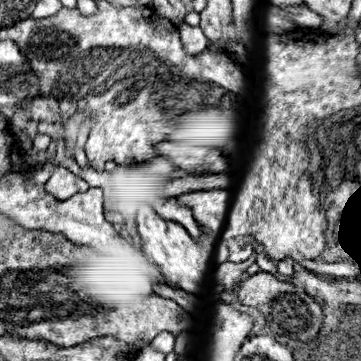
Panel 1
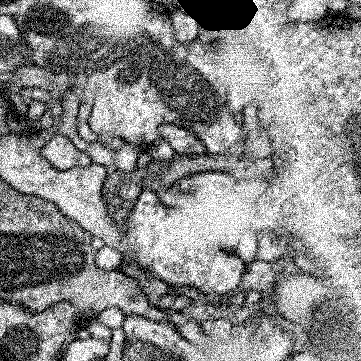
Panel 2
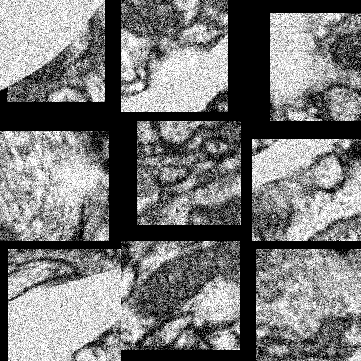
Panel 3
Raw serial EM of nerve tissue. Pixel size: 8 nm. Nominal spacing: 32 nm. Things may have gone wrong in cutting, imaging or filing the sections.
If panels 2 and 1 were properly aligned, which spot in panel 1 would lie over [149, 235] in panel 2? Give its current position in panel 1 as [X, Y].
[161, 251]

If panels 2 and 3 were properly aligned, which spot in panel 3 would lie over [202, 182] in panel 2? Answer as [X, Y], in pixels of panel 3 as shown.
[47, 267]

